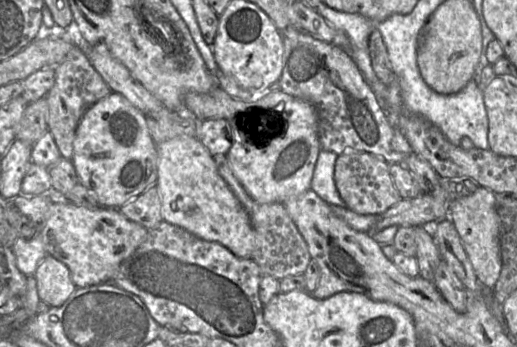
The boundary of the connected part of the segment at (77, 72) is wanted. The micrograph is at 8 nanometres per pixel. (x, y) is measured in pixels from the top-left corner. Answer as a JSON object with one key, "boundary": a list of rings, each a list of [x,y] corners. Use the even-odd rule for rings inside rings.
{"boundary":[[[74,46],[65,59],[54,67],[55,83],[45,96],[48,104],[48,130],[54,137],[62,158],[71,160],[77,126],[85,112],[97,101],[105,98],[111,89],[79,47]]]}

